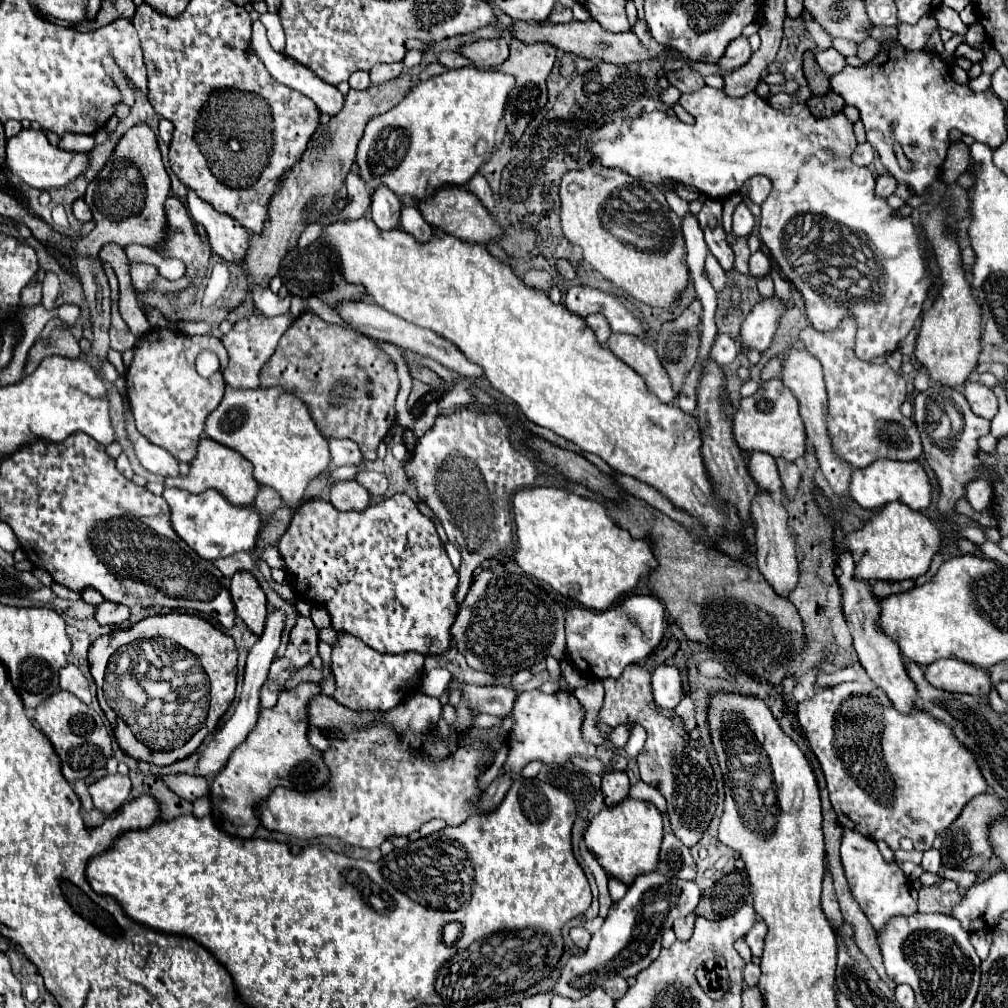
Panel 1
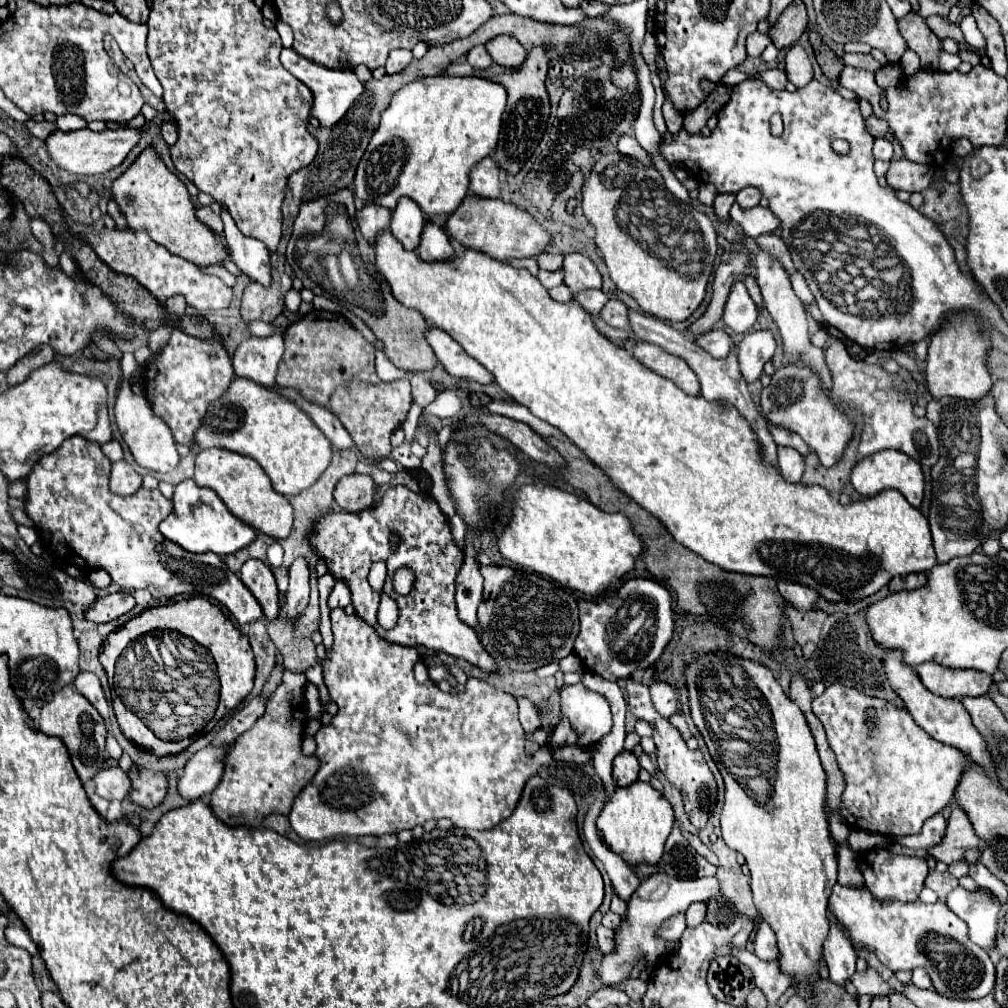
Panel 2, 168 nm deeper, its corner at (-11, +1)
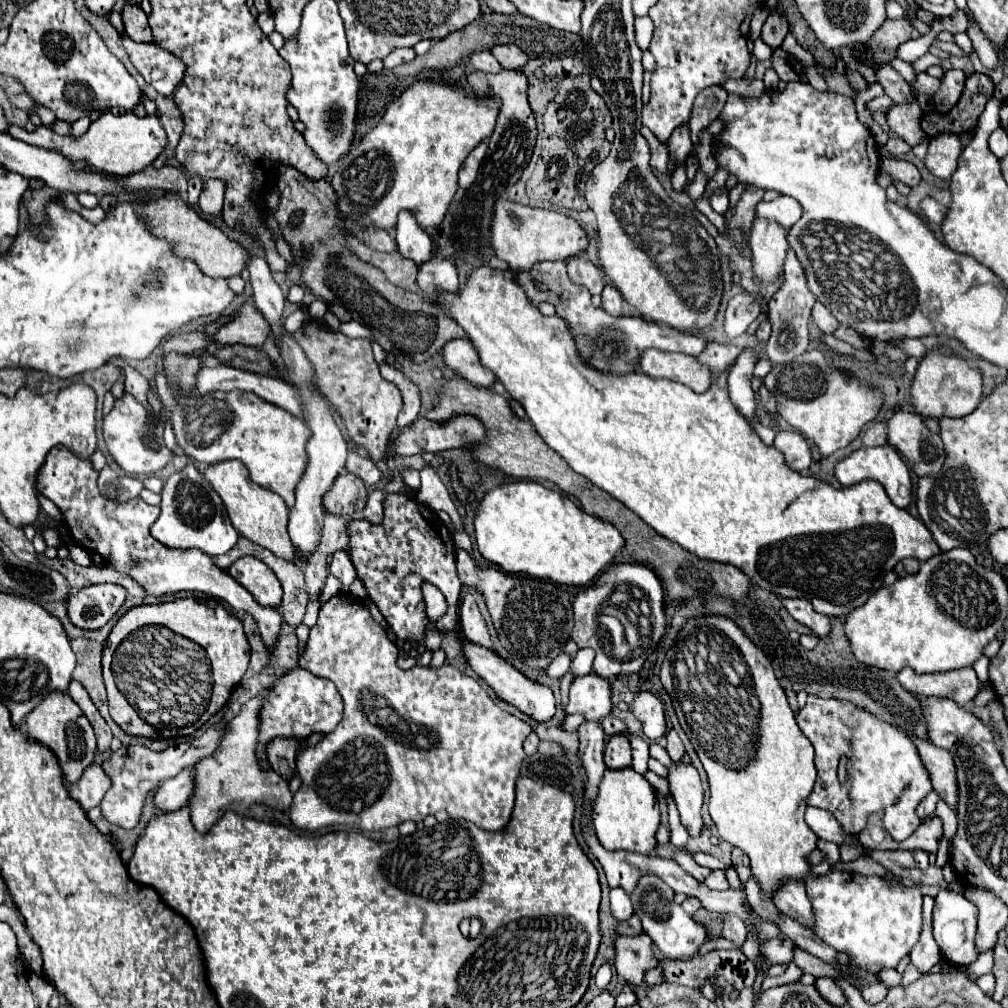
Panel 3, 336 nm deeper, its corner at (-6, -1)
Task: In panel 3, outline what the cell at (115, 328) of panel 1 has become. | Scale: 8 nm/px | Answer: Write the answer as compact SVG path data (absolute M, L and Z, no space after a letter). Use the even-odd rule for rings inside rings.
M129 393L119 397L109 415L103 419L103 435L107 441L107 449L119 467L133 475L153 475L161 471L173 457L173 453L165 447L163 439L157 437L147 425L147 409Z

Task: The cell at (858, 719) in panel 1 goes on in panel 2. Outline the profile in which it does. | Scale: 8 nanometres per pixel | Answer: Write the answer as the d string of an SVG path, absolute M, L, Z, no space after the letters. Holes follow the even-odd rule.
M828 685L826 691L812 701L812 711L826 729L830 749L834 751L838 765L846 773L846 789L842 793L840 815L850 829L880 833L884 837L916 835L924 821L934 813L942 811L952 803L960 773L968 763L968 757L932 739L924 729L920 729L906 709L896 709L886 701L864 697L856 689L844 689L842 685Z

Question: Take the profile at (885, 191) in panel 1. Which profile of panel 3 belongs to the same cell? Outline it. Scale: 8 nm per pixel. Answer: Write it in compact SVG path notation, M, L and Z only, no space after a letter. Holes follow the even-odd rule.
M883 157L881 159L881 171L887 173L891 179L901 181L909 187L917 187L921 183L919 169L905 159L887 159L887 157Z

